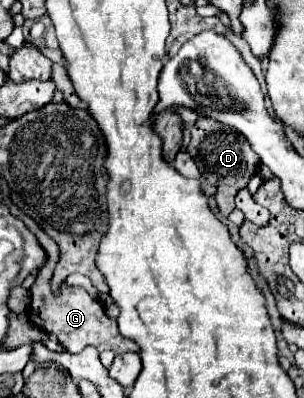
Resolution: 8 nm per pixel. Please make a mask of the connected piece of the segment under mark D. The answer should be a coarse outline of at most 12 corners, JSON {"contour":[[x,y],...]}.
{"contour":[[198,118],[188,154],[224,216],[258,172],[238,130]]}

